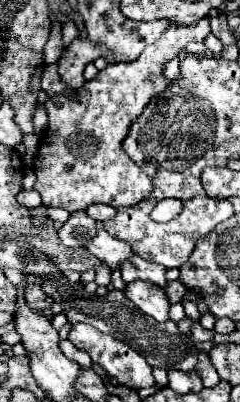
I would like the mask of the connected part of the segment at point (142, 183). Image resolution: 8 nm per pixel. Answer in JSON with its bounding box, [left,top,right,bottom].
[35,19,209,213]

